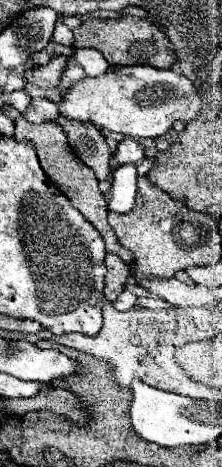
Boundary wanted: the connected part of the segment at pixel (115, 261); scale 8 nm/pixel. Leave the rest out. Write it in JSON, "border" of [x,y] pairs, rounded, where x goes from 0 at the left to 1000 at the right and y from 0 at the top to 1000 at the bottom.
{"border":[[[477,542],[477,555],[468,555],[468,567],[486,576],[477,585],[477,615],[468,615],[468,636],[486,645],[523,645],[532,627],[559,623],[568,615],[568,602],[586,593],[586,572],[577,563],[559,563],[532,546],[505,546],[505,542]]]}

